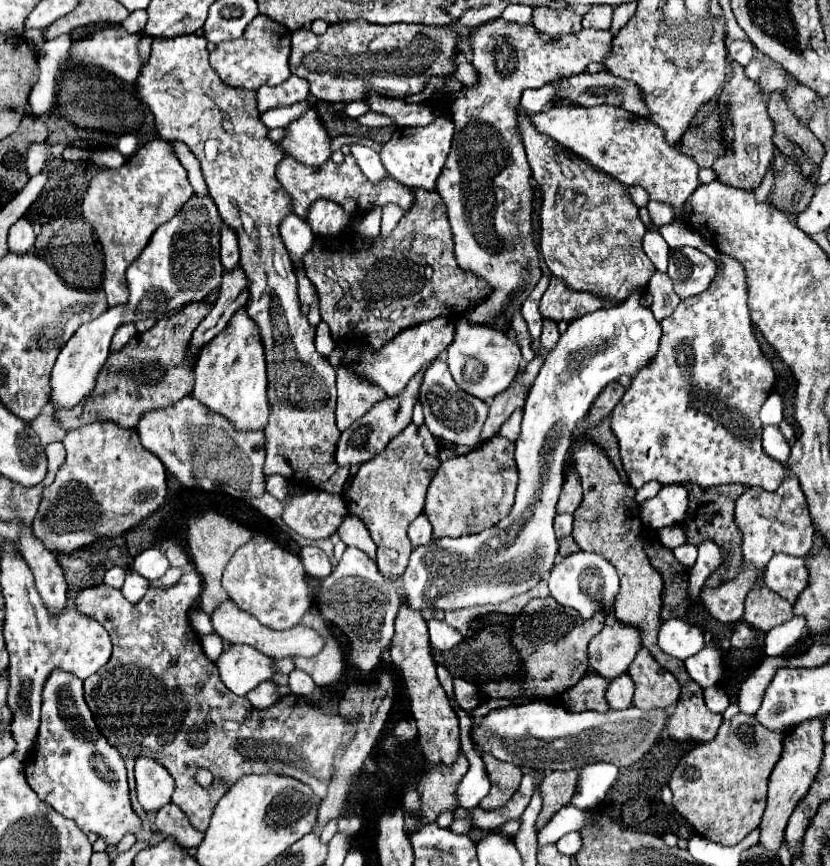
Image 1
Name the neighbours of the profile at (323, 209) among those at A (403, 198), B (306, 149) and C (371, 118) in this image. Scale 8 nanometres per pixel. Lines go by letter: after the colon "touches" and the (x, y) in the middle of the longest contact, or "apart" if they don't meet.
A: touches (329, 200)
B: apart
C: apart

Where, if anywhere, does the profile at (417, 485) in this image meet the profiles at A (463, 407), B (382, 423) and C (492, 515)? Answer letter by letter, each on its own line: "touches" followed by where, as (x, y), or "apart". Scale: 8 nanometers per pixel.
A: touches (431, 433)
B: touches (387, 443)
C: touches (428, 486)

